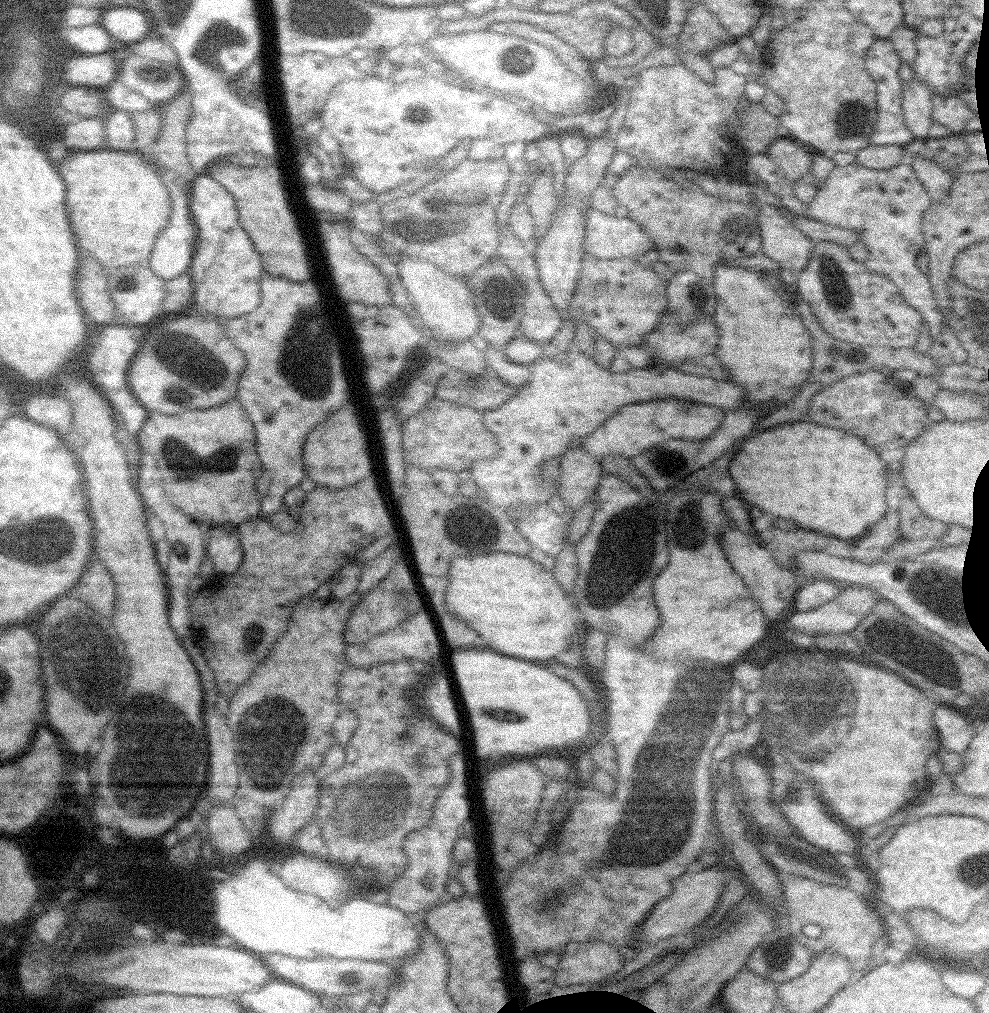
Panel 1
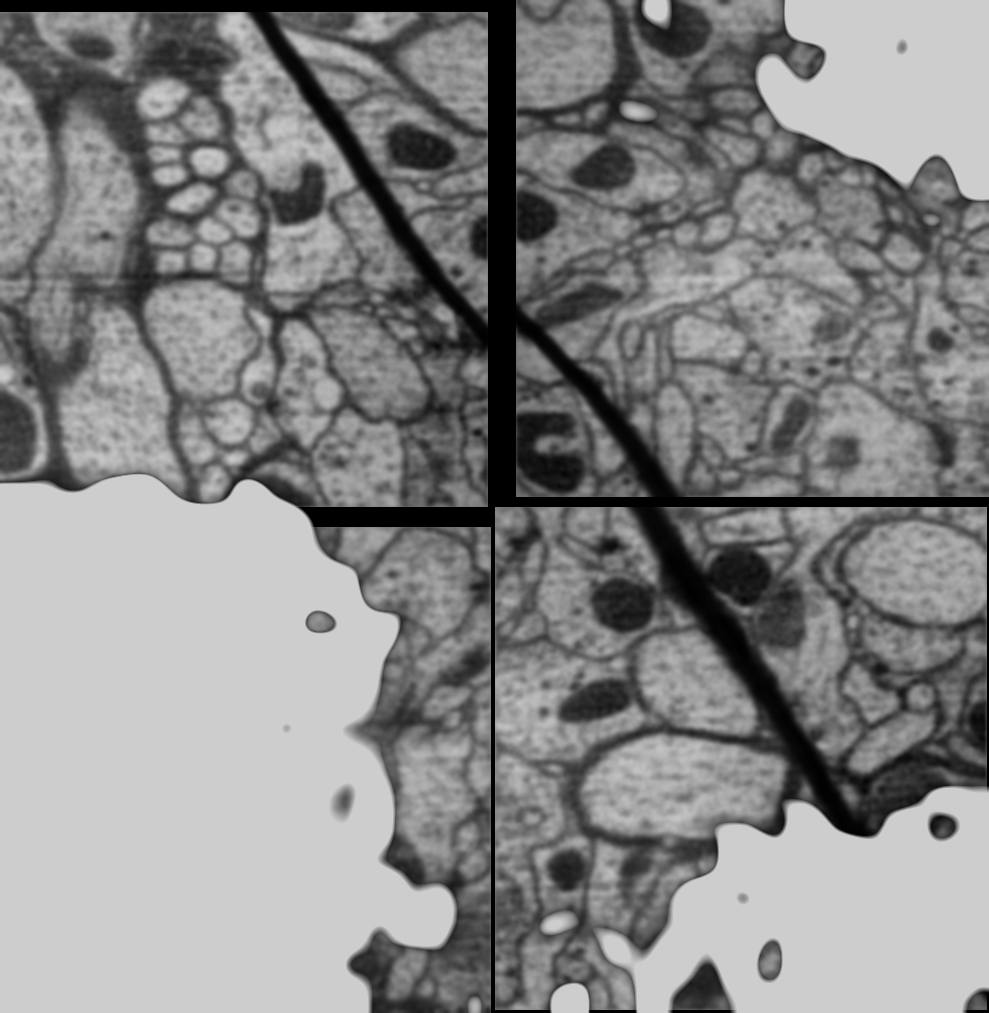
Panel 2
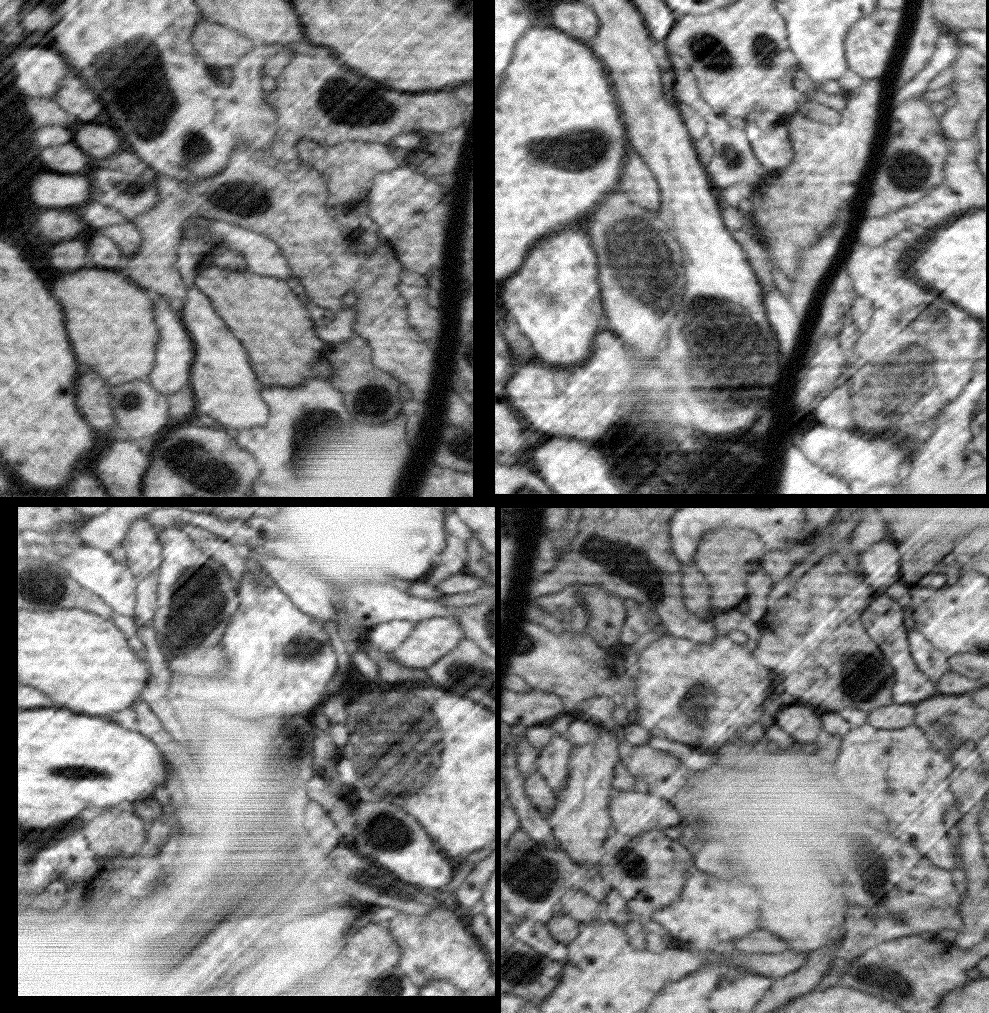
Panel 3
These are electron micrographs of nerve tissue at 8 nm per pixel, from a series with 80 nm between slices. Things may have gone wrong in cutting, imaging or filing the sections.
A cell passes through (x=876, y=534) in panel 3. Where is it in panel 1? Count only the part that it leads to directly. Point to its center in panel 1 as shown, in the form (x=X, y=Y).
(x=816, y=66)

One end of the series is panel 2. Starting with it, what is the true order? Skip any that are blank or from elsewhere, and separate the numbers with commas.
2, 1, 3

